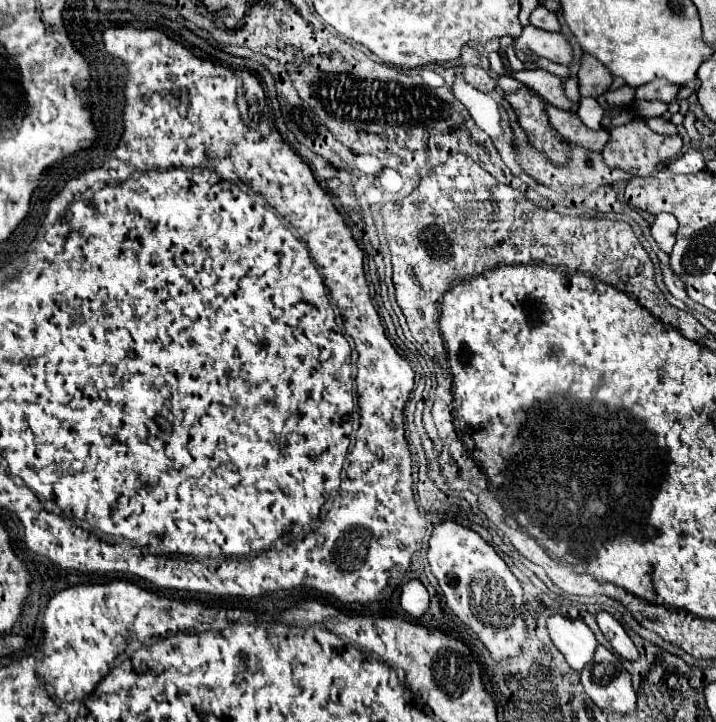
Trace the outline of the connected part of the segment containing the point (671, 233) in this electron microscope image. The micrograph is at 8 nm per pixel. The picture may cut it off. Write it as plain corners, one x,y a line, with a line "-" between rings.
656,214
656,220
652,224
652,238
658,242
660,250
666,254
672,252
674,240
676,240
676,230
678,230
678,220
674,214

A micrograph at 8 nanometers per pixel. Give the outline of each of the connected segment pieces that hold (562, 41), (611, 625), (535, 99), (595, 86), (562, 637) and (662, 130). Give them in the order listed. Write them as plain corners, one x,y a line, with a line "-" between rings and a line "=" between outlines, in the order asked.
532,24
524,26
522,34
514,38
514,50
522,62
530,62
530,56
546,58
564,66
572,62
572,48
560,32
546,32
=
600,612
600,614
596,614
596,620
598,620
598,626
600,626
602,634
612,644
612,648
614,648
614,652
618,656
622,656
624,660
630,660
630,662
634,662
634,660
640,658
638,648
634,646
634,642
630,640
630,636
622,628
622,624
612,614
=
524,86
516,94
506,94
506,100
516,110
518,120
520,120
522,128
528,132
532,144
536,148
544,150
552,162
556,162
556,164
566,162
566,148
562,146
558,134
550,128
542,98
=
584,54
582,62
580,62
578,82
580,82
580,94
582,96
596,98
596,96
604,94
610,88
612,76
602,64
598,64
598,60
=
560,614
550,616
548,632
554,646
564,654
572,670
582,672
584,666
594,658
598,642
592,630
582,620
570,620
=
648,118
648,120
644,120
646,122
646,126
650,128
650,130
654,130
654,132
658,132
658,134
678,134
678,130
676,130
676,126
672,124
672,122
668,122
668,120
664,120
664,118

